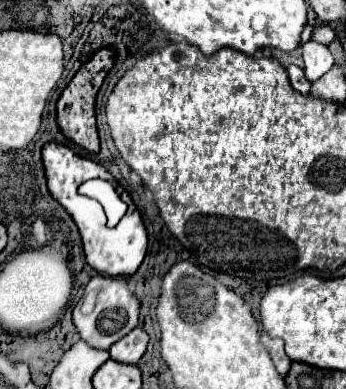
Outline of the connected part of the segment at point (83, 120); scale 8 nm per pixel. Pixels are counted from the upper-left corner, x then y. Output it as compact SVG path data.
M99 49L79 71L77 75L71 79L71 83L67 85L67 89L63 91L63 95L57 101L57 123L61 127L61 131L77 145L85 147L91 153L99 151L99 137L97 137L97 125L95 125L95 97L97 91L101 89L109 69L115 63L115 49Z

